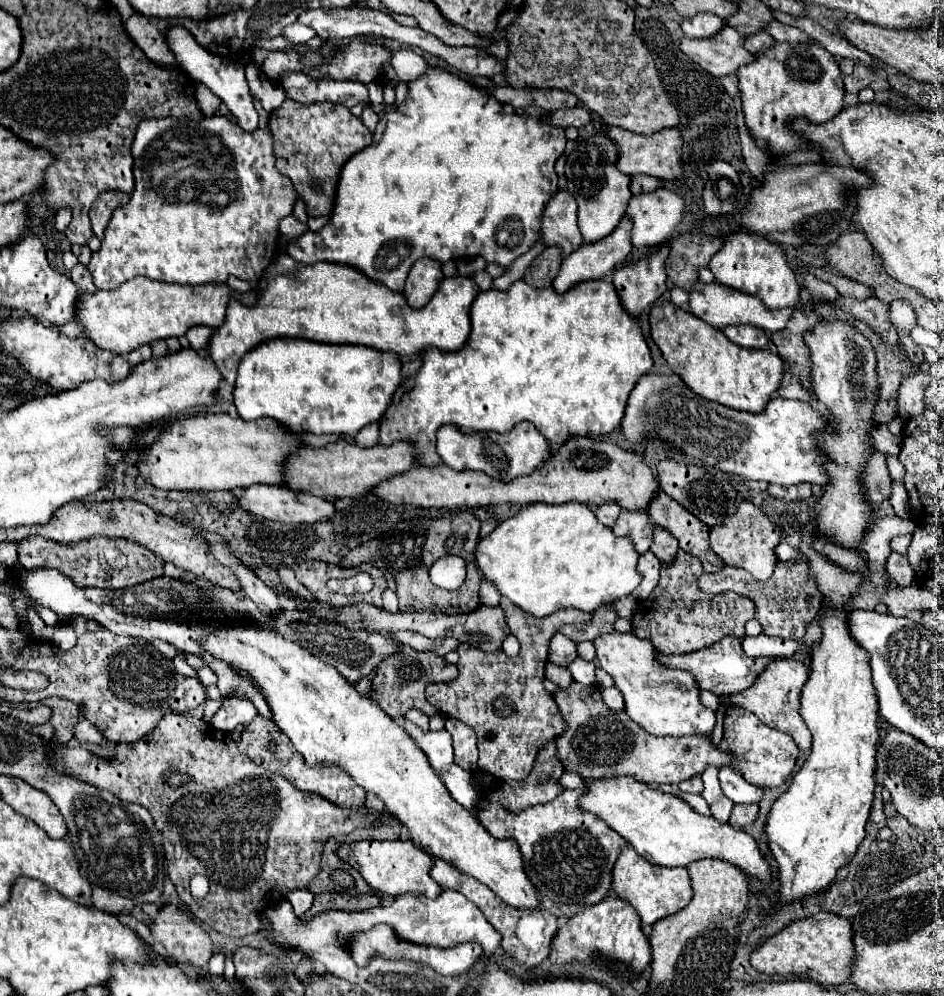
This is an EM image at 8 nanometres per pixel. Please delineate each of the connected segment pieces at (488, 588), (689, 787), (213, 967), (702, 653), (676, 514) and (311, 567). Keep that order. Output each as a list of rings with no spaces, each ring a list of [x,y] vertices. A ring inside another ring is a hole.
[[[482,580],[482,586],[480,586],[480,602],[484,606],[496,606],[498,600],[500,600],[498,588],[490,580]]]
[[[696,774],[694,778],[688,778],[686,782],[680,782],[678,788],[680,788],[680,790],[686,790],[686,792],[696,792],[696,794],[700,794],[700,792],[704,790],[704,786],[702,786],[702,776]]]
[[[220,950],[220,952],[214,952],[214,956],[210,958],[210,962],[208,962],[208,970],[212,972],[212,974],[222,974],[224,972],[224,952]]]
[[[722,638],[714,646],[708,646],[704,650],[690,652],[690,654],[674,654],[674,656],[656,654],[656,660],[666,668],[680,668],[680,670],[690,672],[694,676],[694,680],[696,680],[696,686],[700,686],[704,690],[710,690],[710,692],[714,692],[718,696],[728,696],[728,694],[746,690],[750,684],[754,684],[758,674],[770,662],[770,658],[756,658],[756,660],[748,658],[742,652],[742,644],[738,642],[738,638]]]
[[[658,490],[658,494],[648,504],[648,514],[654,524],[666,528],[674,538],[678,538],[684,552],[702,560],[704,572],[718,572],[724,566],[722,558],[708,544],[708,526],[698,522],[698,518],[694,518],[668,494]]]
[[[316,560],[296,564],[296,578],[310,590],[310,594],[316,600],[328,602],[332,606],[346,606],[346,604],[360,602],[360,598],[356,598],[356,596],[348,598],[348,596],[328,590],[328,586],[326,586],[326,582],[330,578],[348,578],[352,574],[354,574],[354,568],[344,570],[344,568],[338,568],[336,564],[326,564],[326,562],[316,562]]]

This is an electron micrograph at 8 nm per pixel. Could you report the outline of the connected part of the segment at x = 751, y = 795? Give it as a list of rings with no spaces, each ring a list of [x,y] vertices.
[[[722,766],[718,772],[720,778],[720,788],[722,792],[734,802],[734,804],[750,804],[750,802],[760,802],[764,796],[764,788],[756,788],[752,784],[748,784],[742,774],[738,774],[736,770]]]

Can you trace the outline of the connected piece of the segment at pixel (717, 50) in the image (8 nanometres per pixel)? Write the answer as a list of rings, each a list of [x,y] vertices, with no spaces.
[[[726,26],[722,28],[722,34],[716,34],[714,38],[706,38],[706,40],[682,38],[680,48],[686,54],[690,54],[690,58],[694,58],[694,62],[698,62],[712,76],[722,78],[736,74],[740,66],[756,60],[756,54],[744,48],[744,40],[746,36]]]

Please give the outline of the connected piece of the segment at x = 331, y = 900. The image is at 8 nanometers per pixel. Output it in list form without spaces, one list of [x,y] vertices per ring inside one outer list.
[[[320,894],[314,898],[312,908],[300,918],[300,922],[310,922],[316,914],[326,910],[368,910],[382,902],[374,894]]]

